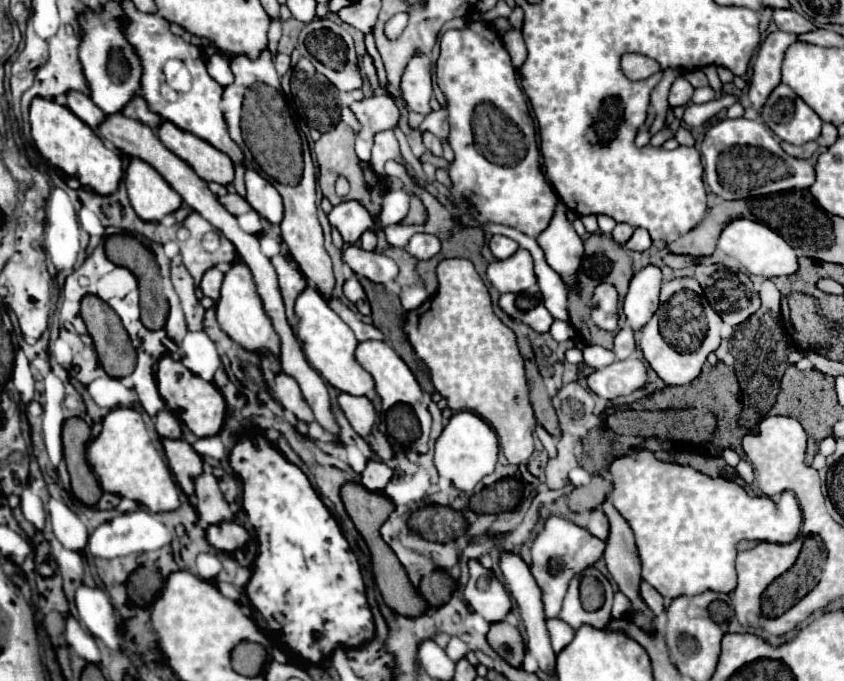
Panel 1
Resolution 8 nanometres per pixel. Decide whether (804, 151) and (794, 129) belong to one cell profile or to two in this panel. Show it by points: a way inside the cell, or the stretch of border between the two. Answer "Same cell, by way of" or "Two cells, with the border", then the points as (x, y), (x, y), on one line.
Two cells, with the border (780, 141), (785, 141), (789, 144), (794, 145), (801, 145), (806, 144), (807, 142), (817, 141)

